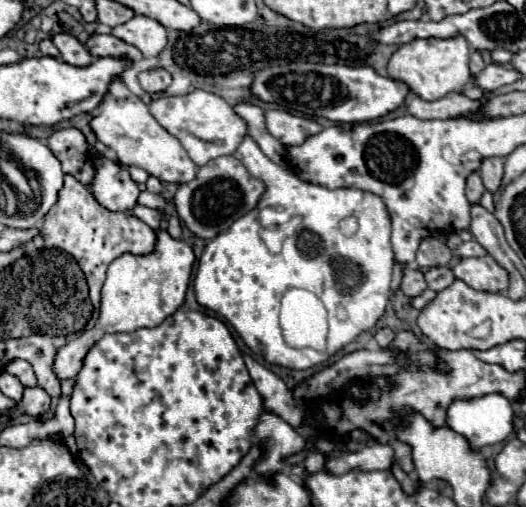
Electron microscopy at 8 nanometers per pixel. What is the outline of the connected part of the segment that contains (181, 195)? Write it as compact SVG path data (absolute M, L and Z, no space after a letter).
M219 156L201 166L195 180L179 186L175 194L175 210L195 236L211 240L219 232L225 232L237 218L251 212L263 194L265 184L253 178L235 156Z

